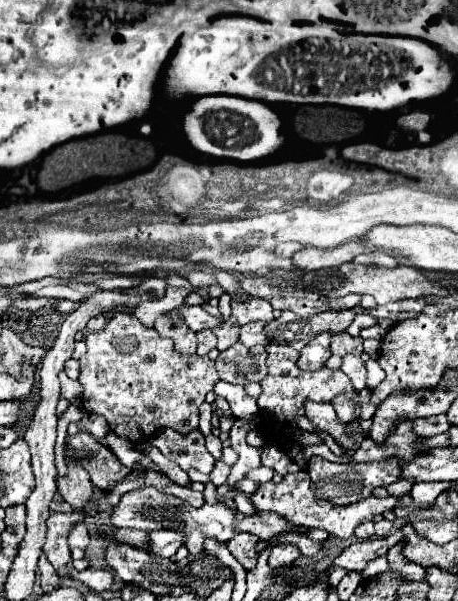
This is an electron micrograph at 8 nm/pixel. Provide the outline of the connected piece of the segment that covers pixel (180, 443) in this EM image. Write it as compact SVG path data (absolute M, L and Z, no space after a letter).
M158 429L158 433L150 439L152 445L156 445L162 455L166 455L170 461L178 463L182 471L188 471L190 467L196 467L204 475L210 475L214 469L214 457L204 447L204 435L196 429L194 433L180 435L170 429Z

